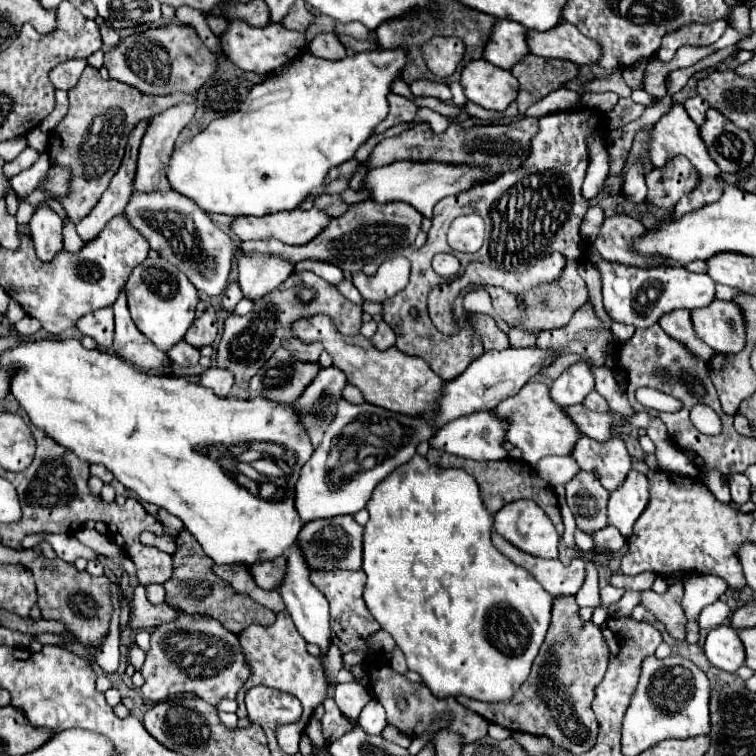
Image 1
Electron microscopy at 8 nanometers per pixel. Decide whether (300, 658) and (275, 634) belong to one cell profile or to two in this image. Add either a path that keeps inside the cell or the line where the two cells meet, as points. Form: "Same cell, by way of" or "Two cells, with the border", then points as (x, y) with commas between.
Same cell, by way of (289, 646)

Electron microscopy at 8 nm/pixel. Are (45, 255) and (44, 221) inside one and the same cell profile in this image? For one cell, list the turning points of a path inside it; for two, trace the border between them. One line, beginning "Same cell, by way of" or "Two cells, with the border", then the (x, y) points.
Same cell, by way of (42, 253), (44, 236)

